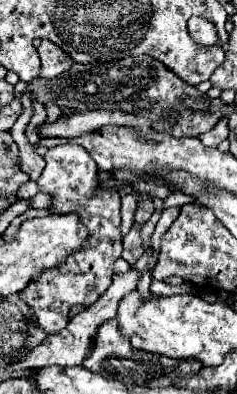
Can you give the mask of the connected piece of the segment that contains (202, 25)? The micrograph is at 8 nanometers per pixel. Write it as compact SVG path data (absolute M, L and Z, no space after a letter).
M193 16L188 20L187 31L195 43L211 46L218 41L217 32L212 22Z

